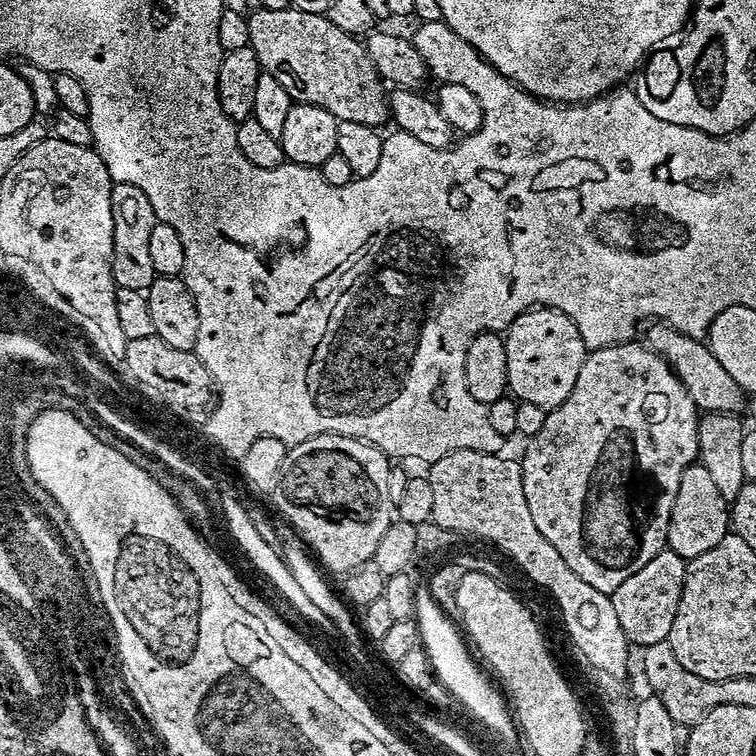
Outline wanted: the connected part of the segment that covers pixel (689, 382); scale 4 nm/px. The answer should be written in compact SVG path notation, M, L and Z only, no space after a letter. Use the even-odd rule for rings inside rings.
M659 322L653 323L648 332L647 347L659 354L668 363L672 373L682 382L688 392L688 397L696 403L701 413L729 413L740 414L744 408L746 393L722 370L718 358L708 349L704 340L695 340L686 334L676 332L673 328Z

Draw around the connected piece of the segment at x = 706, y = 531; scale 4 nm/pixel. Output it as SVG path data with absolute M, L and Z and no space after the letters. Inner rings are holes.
M697 462L691 464L682 474L682 482L678 482L678 494L672 503L672 513L668 523L667 547L682 557L693 560L698 554L706 554L706 550L714 550L722 538L730 532L730 504L723 500L710 478L709 471Z

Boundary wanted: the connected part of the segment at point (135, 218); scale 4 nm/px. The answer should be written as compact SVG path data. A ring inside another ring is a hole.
M113 183L110 206L114 218L114 242L112 243L112 277L117 288L144 292L156 281L156 271L150 258L150 230L158 223L150 198L138 190L138 186Z

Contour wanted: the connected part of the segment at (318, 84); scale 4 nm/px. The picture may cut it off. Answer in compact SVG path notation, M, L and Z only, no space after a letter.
M291 6L282 10L262 7L255 9L248 16L248 29L248 42L261 69L278 78L278 82L286 90L286 94L290 94L293 102L322 106L322 110L330 110L330 114L334 114L337 121L362 122L375 129L379 129L380 124L389 123L386 84L370 62L367 47L346 30L338 30L338 26L334 26L334 22L330 22L327 15L298 10Z

